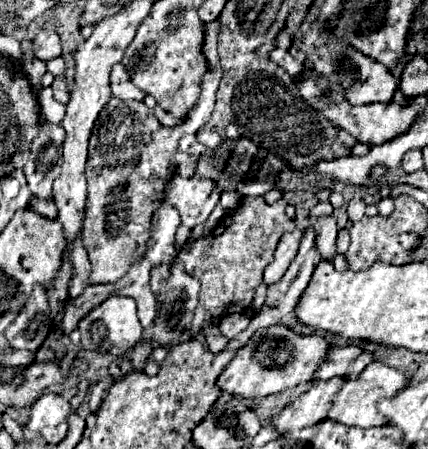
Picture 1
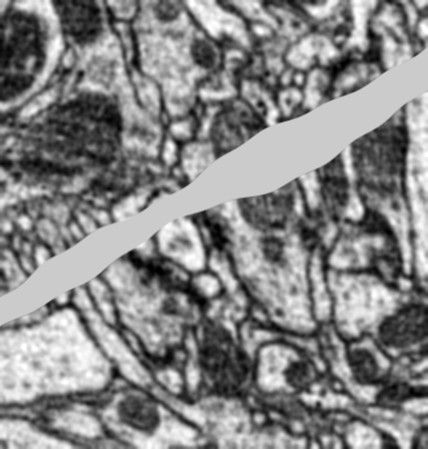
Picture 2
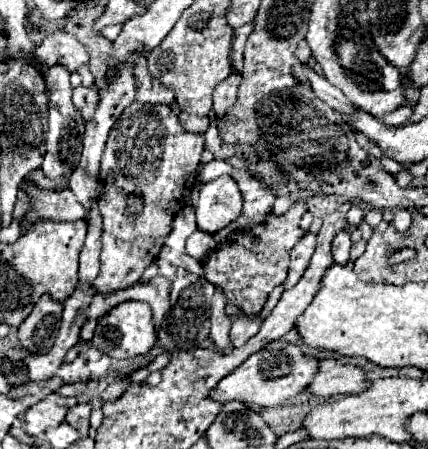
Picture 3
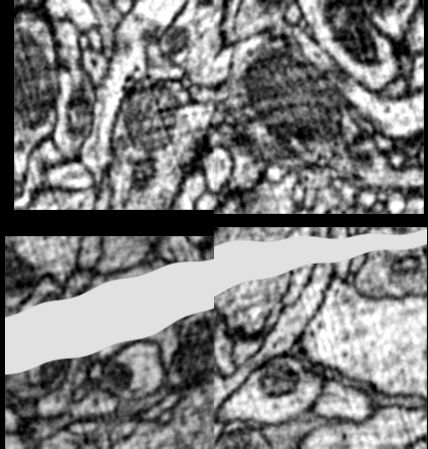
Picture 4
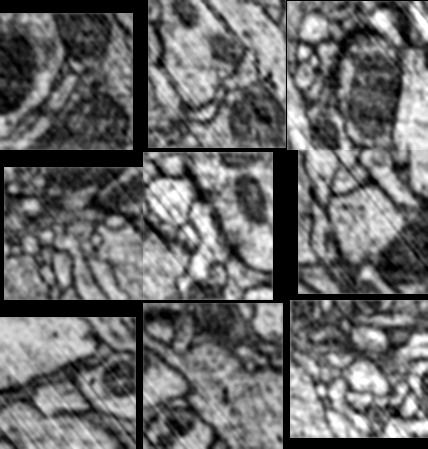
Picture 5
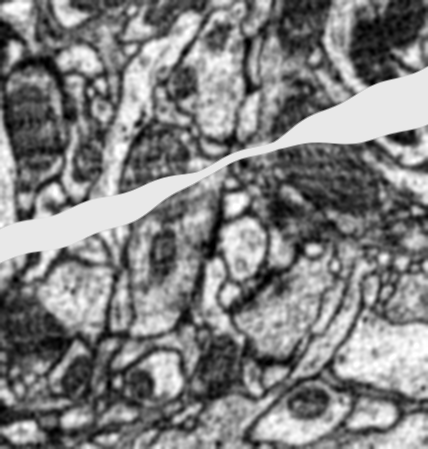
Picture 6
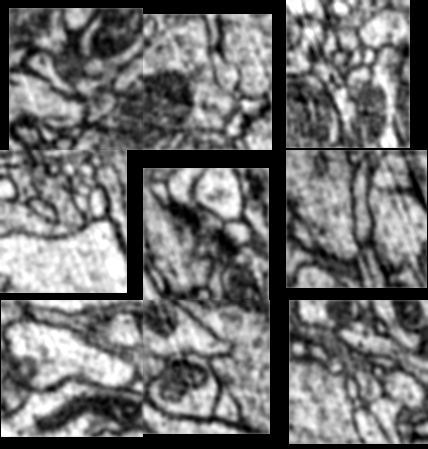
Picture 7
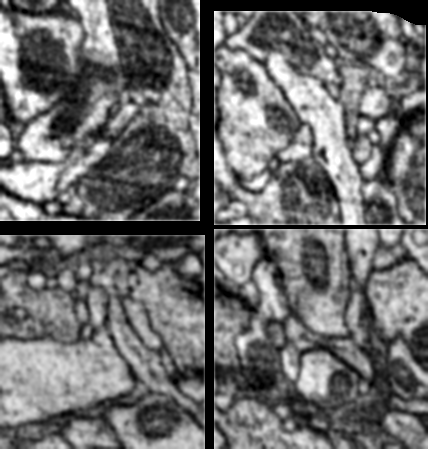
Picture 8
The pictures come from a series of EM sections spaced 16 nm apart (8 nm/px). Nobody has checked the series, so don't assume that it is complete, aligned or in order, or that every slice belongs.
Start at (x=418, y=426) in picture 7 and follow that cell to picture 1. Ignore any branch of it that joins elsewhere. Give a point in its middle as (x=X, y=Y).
(x=4, y=443)

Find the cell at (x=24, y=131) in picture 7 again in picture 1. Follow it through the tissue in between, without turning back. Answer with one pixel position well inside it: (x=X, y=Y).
(x=414, y=161)

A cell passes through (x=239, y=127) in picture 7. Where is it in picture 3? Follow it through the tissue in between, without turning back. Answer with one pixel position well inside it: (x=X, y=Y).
(x=212, y=139)

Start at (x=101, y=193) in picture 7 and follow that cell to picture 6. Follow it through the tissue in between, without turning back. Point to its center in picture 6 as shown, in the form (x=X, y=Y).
(x=372, y=286)

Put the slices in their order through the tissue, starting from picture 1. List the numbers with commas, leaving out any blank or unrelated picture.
1, 8, 5, 6, 4, 3, 2, 7

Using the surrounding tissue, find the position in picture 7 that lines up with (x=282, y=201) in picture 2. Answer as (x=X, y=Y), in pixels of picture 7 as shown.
(x=318, y=128)

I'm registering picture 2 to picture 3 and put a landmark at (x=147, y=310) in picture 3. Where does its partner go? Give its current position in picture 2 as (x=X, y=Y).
(x=262, y=351)

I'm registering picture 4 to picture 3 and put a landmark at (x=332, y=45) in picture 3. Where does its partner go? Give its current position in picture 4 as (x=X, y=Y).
(x=324, y=10)

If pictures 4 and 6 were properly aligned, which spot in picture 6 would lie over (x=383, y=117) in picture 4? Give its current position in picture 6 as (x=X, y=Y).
(x=420, y=189)

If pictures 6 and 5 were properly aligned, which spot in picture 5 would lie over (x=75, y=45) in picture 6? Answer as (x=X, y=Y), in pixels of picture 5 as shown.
(x=323, y=16)

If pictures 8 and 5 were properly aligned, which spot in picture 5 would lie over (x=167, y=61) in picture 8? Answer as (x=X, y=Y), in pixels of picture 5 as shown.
(x=105, y=28)

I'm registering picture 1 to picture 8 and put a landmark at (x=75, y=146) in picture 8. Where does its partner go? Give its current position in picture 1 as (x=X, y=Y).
(x=336, y=90)

